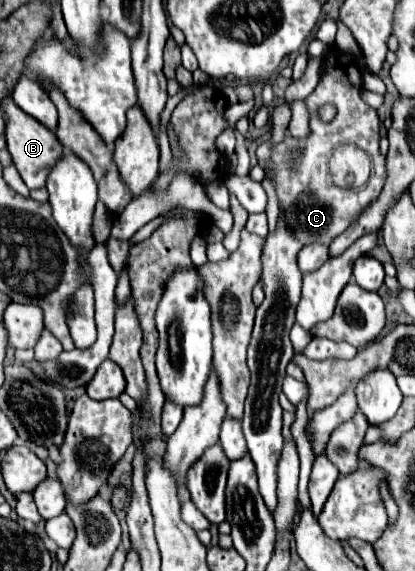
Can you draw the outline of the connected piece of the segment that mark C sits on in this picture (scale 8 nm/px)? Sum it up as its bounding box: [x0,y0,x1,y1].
[258,46,386,244]

